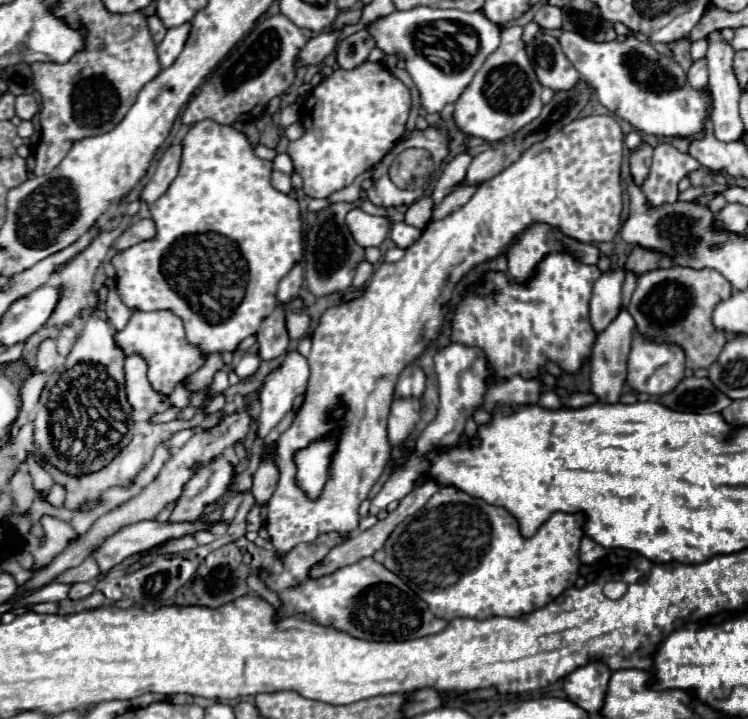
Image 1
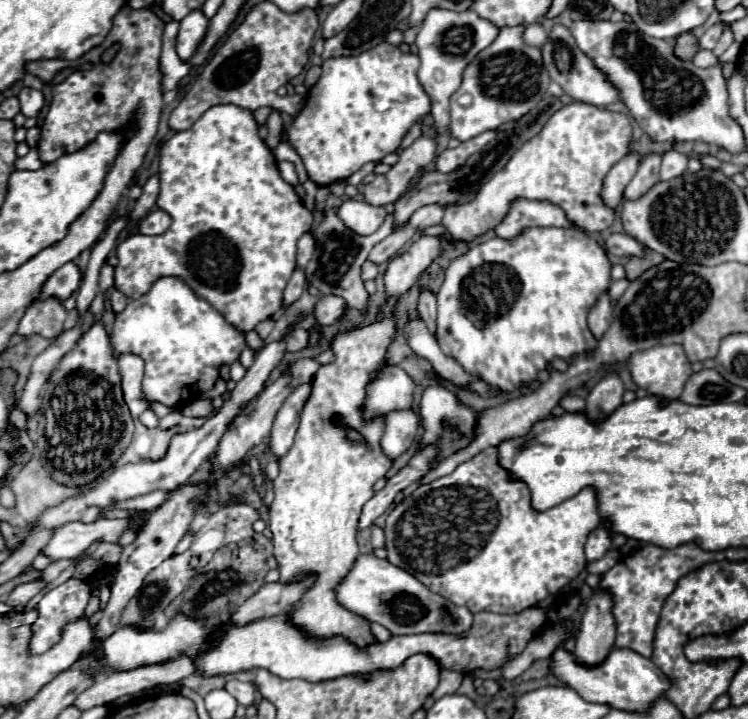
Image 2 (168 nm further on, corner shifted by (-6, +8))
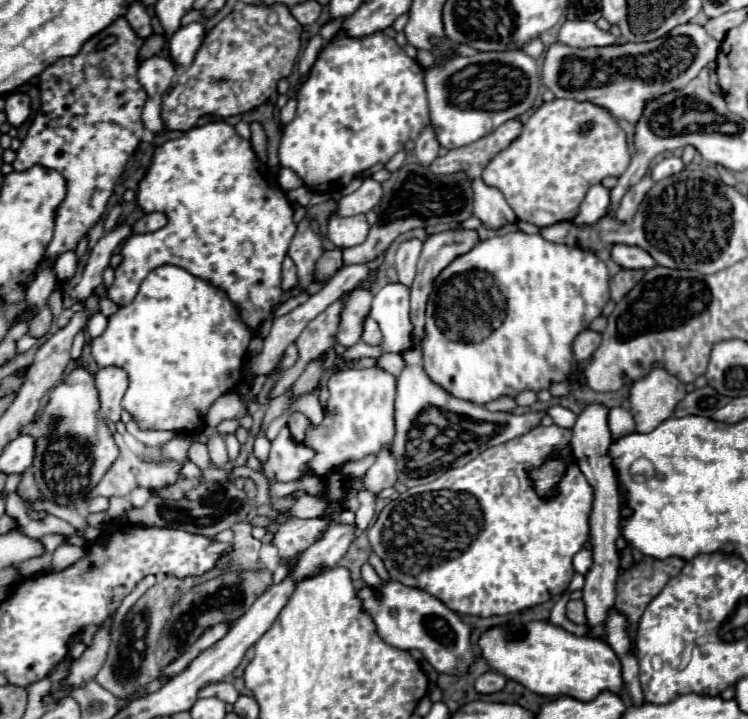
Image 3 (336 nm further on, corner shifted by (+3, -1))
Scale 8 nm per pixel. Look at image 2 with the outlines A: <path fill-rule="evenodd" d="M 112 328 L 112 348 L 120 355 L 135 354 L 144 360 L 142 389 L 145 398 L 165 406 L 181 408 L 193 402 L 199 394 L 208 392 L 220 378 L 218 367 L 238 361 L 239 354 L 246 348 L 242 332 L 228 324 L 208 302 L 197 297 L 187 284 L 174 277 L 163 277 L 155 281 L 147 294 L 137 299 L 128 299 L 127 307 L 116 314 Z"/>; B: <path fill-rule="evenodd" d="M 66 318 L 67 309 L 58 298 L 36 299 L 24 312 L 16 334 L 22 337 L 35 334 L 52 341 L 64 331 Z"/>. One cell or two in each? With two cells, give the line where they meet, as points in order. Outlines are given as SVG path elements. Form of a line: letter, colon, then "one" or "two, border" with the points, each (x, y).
A: one
B: one

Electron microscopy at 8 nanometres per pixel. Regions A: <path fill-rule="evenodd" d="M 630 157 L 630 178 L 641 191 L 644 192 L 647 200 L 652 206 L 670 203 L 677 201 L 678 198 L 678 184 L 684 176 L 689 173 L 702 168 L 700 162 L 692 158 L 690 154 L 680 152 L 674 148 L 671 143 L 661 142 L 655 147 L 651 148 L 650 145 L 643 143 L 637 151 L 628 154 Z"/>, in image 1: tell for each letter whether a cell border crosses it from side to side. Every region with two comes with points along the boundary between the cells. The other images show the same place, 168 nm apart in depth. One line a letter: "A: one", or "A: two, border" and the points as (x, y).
A: two, border (654, 149), (649, 171), (641, 186)

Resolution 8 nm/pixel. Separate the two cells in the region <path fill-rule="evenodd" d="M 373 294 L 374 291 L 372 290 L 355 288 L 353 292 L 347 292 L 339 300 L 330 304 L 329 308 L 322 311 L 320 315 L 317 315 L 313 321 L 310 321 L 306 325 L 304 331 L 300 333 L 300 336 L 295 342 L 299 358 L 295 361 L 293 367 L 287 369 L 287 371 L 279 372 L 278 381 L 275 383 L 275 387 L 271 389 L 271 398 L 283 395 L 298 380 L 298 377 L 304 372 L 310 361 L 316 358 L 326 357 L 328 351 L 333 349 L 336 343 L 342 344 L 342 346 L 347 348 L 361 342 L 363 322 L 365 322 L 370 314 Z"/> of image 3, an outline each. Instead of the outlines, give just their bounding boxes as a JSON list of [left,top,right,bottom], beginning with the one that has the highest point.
[[337,288,373,348],[271,292,351,398]]

